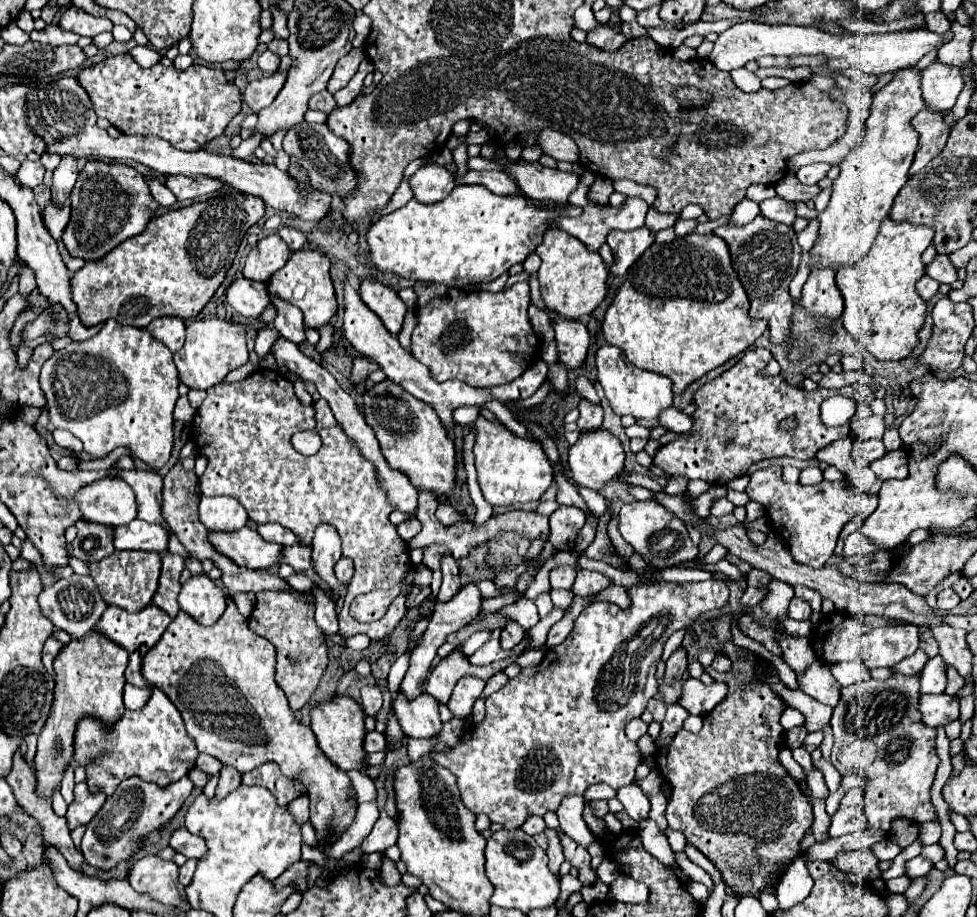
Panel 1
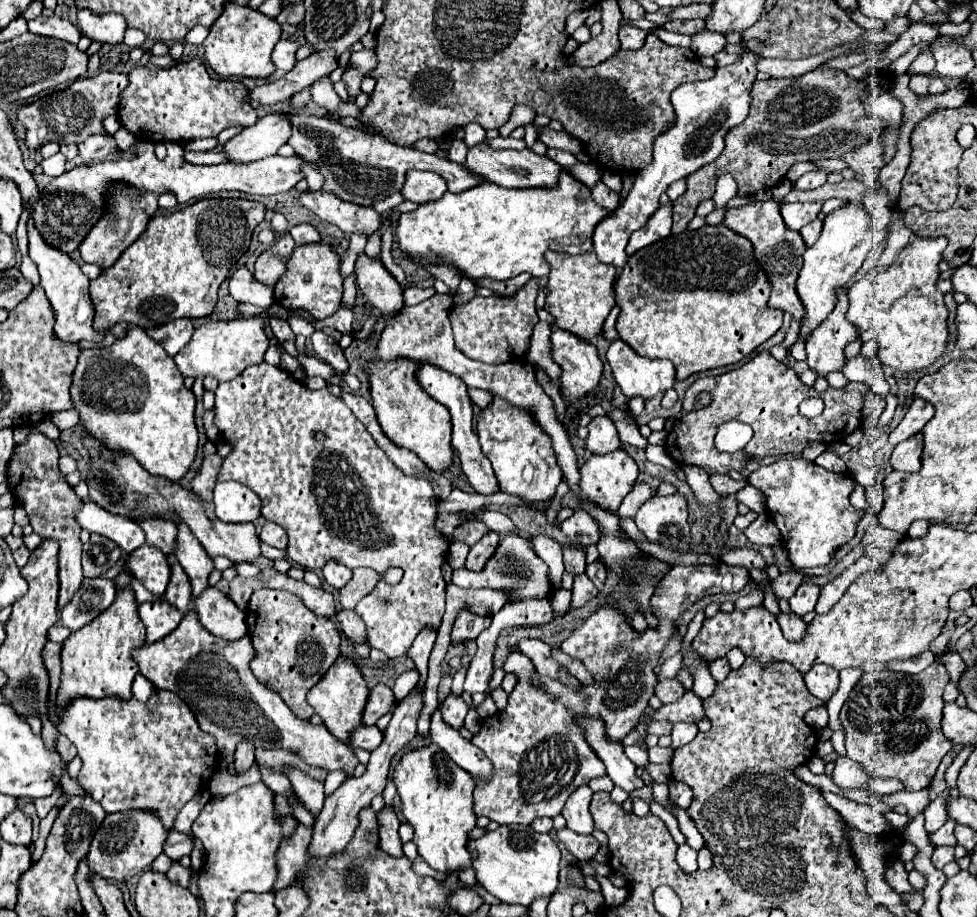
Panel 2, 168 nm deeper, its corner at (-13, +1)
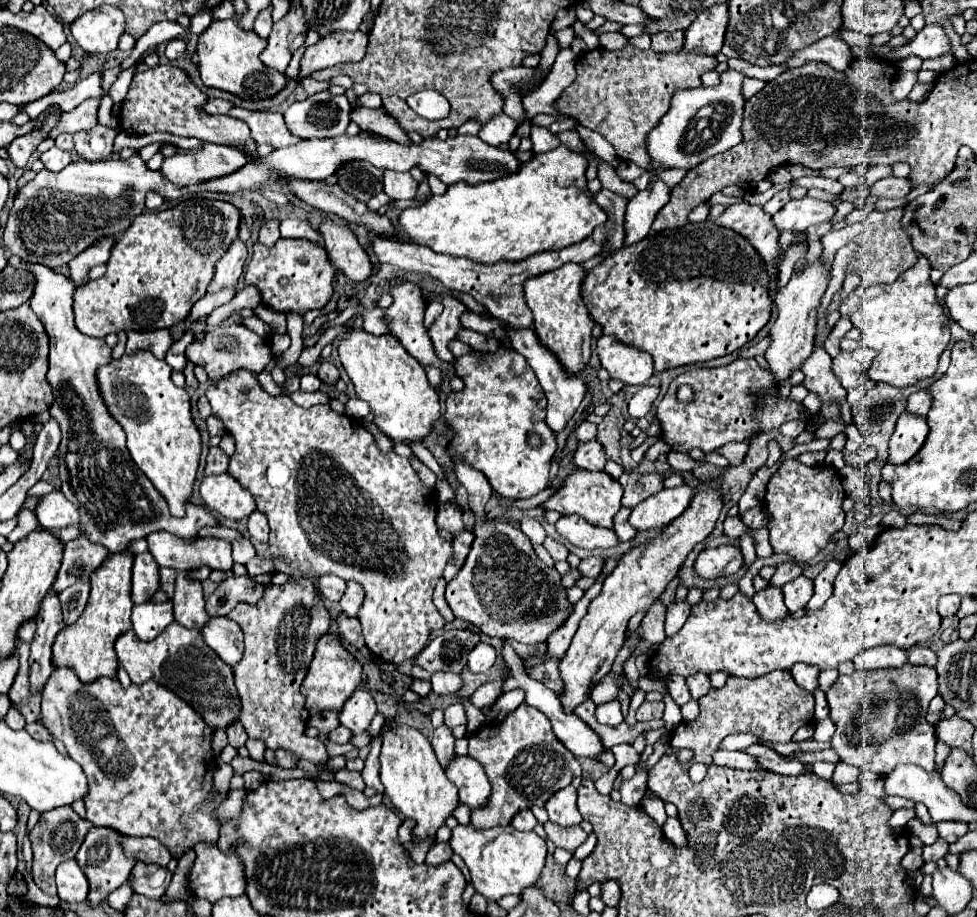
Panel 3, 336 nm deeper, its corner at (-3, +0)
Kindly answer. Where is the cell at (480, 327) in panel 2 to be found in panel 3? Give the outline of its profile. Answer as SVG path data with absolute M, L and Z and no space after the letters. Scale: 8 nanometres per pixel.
M443 295L443 313L437 317L437 321L429 327L429 335L433 339L435 345L435 353L439 359L443 361L455 361L449 343L453 339L457 339L459 331L463 331L465 327L461 325L461 315L467 311L465 305L451 297L451 295Z

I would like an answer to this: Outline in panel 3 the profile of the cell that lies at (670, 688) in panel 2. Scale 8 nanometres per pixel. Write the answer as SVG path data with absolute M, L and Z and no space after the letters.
M643 701L643 705L637 709L637 721L661 719L663 717L663 709L665 709L663 701Z

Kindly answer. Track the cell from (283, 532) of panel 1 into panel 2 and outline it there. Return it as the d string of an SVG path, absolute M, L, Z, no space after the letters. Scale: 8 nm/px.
M265 522L259 538L261 538L265 544L275 546L275 548L279 548L279 550L285 550L285 548L287 548L287 534L283 532L281 526L277 526L277 524L273 524L273 522Z

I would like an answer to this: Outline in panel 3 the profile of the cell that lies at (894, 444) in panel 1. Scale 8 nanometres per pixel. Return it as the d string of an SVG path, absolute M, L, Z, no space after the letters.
M917 391L907 401L907 411L919 417L925 417L929 413L929 407L931 407L931 395L927 391Z

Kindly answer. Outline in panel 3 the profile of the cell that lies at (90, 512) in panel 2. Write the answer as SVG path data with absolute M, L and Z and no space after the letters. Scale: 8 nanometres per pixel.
M57 491L43 495L43 499L39 501L39 505L35 509L35 515L37 515L39 525L43 525L45 529L51 529L51 525L53 525L53 531L61 531L65 527L81 529L77 507L71 505L63 497L63 493L57 493Z

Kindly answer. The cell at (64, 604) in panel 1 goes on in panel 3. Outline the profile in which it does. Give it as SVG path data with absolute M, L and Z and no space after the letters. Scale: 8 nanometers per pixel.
M81 581L77 585L71 585L69 589L65 589L59 595L61 607L63 607L63 621L67 625L75 623L79 619L79 615L83 613L85 605L87 605L87 599L89 599L89 591L91 591L91 585Z

